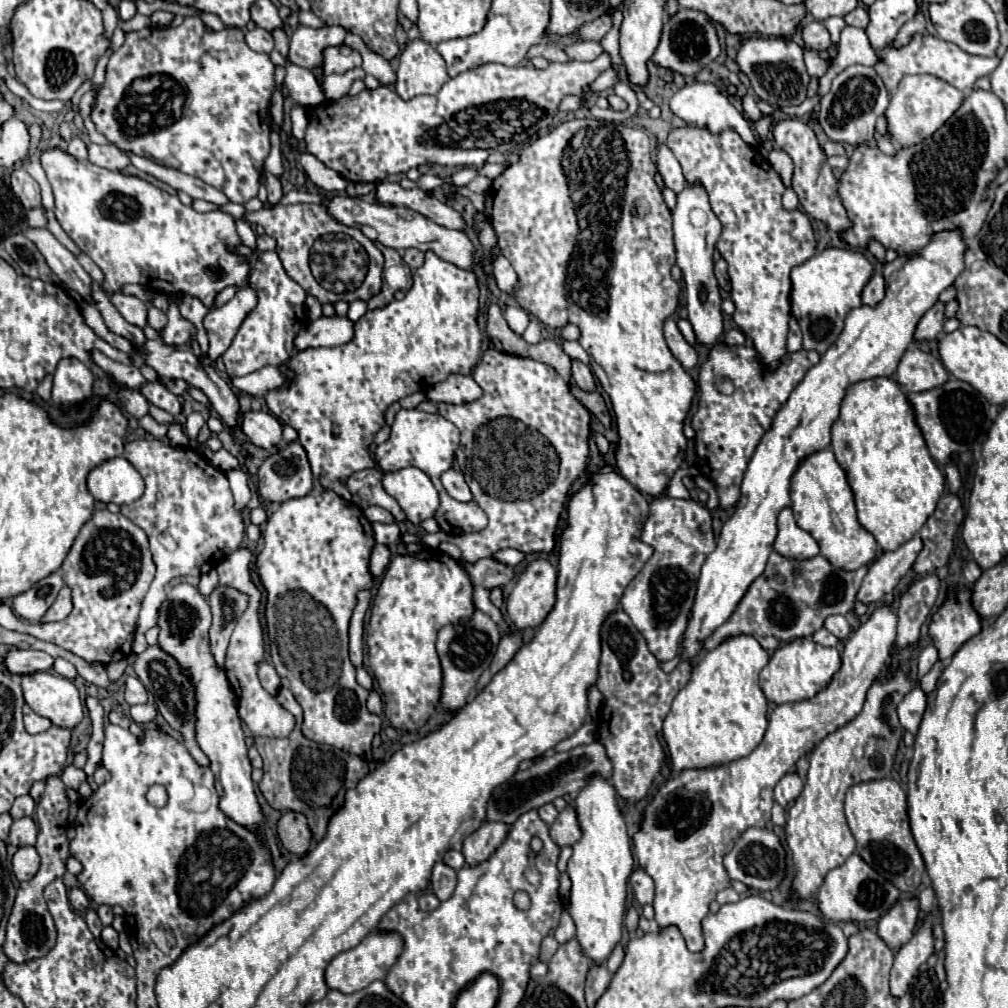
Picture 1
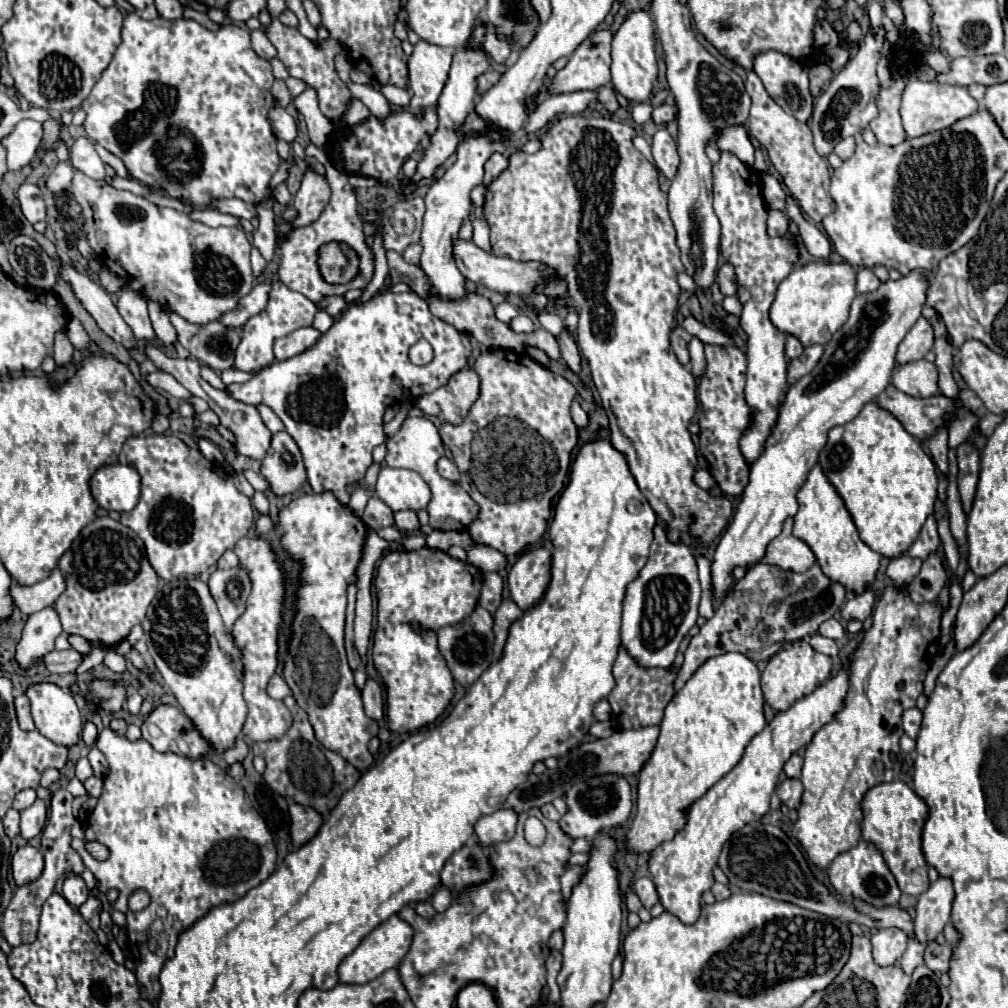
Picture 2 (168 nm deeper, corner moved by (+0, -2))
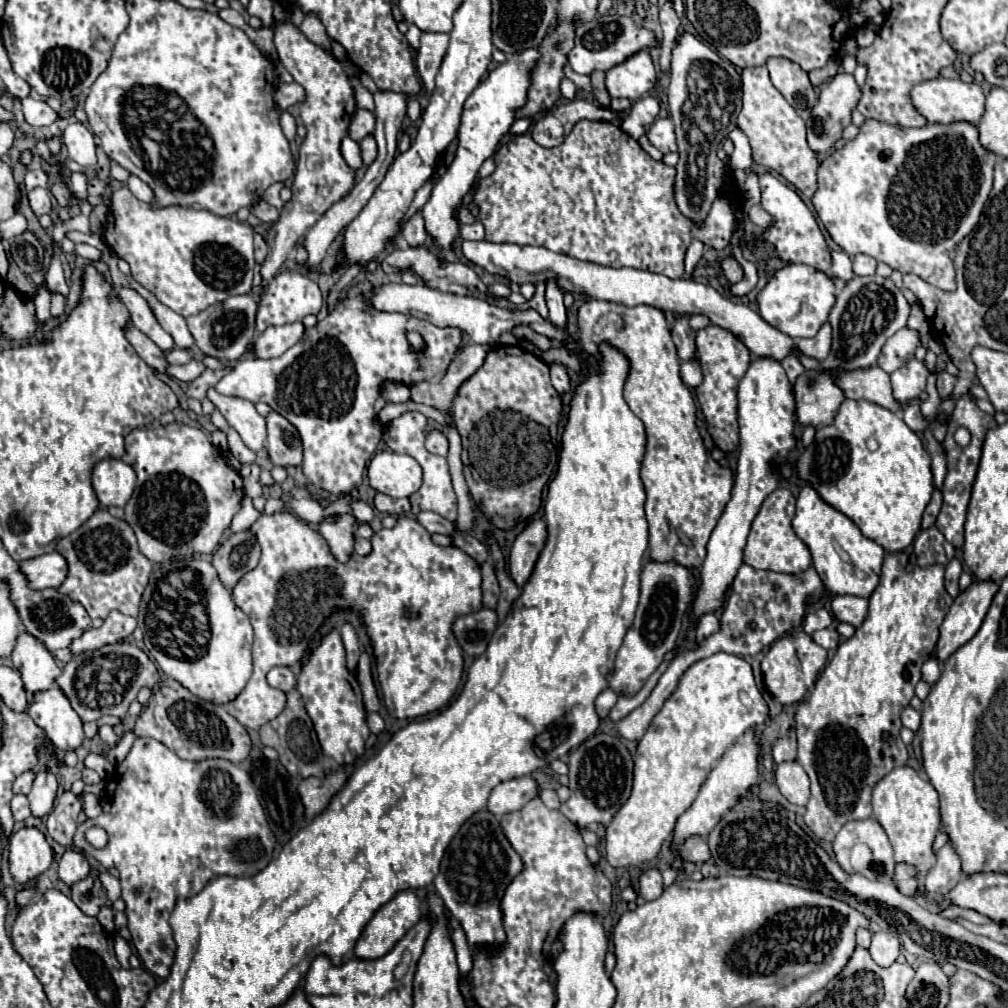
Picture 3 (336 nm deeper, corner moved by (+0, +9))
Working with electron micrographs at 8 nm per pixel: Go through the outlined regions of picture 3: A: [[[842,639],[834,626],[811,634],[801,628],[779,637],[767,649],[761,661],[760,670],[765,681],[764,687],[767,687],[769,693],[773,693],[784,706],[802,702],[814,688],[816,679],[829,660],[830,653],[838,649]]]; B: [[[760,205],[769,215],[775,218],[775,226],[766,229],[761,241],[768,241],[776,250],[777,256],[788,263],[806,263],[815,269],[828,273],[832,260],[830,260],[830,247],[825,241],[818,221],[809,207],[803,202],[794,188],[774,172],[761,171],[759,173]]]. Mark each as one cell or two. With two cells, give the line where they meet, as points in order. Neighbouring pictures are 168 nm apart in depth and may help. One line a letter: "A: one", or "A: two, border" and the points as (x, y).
A: two, border (810, 634), (819, 644), (829, 653)
B: one

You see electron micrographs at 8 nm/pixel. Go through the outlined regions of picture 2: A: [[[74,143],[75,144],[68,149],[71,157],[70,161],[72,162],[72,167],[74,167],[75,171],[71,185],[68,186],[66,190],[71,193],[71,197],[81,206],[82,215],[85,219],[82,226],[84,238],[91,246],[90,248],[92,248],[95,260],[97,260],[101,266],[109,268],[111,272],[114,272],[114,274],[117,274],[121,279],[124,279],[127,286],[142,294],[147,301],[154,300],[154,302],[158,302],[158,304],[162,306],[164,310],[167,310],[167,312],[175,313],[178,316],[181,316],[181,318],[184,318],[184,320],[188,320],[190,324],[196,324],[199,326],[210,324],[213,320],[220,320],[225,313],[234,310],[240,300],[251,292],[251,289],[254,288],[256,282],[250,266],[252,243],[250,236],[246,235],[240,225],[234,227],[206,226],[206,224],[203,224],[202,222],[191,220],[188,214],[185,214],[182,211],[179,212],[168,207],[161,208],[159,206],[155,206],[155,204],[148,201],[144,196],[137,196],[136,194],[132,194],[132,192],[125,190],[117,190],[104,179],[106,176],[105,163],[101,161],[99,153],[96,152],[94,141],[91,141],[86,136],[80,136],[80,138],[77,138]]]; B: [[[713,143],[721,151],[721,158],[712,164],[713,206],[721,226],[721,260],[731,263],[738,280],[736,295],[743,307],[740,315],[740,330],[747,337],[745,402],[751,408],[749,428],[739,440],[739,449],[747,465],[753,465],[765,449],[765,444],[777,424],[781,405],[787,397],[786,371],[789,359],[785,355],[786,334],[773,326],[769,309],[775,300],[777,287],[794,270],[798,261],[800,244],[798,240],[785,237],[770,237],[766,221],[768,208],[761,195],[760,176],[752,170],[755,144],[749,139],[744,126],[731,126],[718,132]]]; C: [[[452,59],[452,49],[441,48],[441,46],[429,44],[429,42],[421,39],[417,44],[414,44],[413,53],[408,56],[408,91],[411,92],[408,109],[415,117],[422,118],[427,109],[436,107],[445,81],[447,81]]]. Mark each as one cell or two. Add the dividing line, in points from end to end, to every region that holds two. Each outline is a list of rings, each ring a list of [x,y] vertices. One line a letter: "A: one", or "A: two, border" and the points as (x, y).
A: two, border (75, 170), (82, 171), (94, 179), (103, 179)
B: two, border (721, 151), (728, 150), (734, 153), (751, 169)
C: one

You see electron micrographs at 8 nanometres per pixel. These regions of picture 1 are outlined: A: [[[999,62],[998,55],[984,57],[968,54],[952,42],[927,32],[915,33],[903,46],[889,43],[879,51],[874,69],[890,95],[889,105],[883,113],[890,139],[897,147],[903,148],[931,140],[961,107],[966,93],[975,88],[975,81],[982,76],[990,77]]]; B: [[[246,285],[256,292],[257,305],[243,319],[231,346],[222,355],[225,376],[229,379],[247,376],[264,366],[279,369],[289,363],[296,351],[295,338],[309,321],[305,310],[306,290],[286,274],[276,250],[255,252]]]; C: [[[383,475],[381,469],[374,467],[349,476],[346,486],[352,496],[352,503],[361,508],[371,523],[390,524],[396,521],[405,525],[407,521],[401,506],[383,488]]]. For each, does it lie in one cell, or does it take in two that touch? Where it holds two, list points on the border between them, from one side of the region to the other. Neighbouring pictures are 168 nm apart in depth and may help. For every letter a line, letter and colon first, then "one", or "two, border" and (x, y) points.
A: two, border (965, 93), (935, 75), (923, 73), (905, 75), (898, 82), (896, 89), (889, 94)
B: one
C: two, border (363, 512), (369, 505), (379, 505), (384, 507), (394, 520)

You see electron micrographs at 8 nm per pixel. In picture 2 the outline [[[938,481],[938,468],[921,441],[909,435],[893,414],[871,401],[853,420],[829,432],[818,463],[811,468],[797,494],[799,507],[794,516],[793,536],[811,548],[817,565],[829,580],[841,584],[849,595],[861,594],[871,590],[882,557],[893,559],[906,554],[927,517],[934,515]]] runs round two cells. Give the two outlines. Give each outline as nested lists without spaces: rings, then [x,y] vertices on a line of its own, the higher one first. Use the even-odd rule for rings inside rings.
[[[875,401],[865,404],[847,424],[832,428],[827,444],[819,452],[818,463],[829,483],[843,499],[861,540],[882,557],[893,559],[906,554],[919,537],[927,517],[934,515],[935,502],[938,500],[938,468],[921,441],[909,435],[901,422],[887,410],[879,408]]]
[[[819,463],[811,468],[807,480],[799,489],[797,501],[799,507],[794,516],[793,536],[811,548],[815,561],[825,576],[845,587],[849,595],[871,590],[882,556],[861,540],[843,499],[825,477]]]

